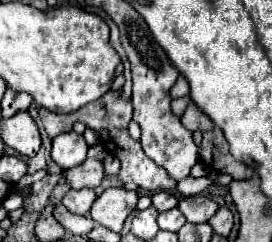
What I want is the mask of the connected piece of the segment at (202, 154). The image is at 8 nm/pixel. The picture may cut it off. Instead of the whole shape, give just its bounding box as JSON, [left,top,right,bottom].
[199,128,253,180]

